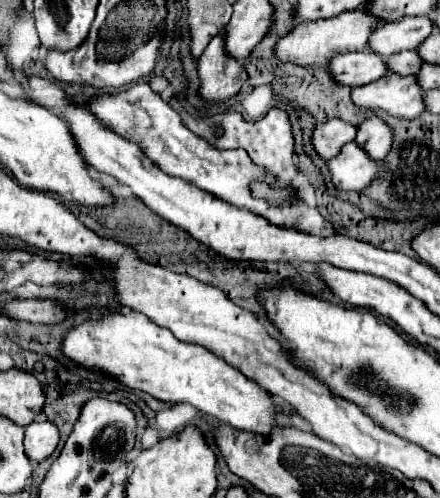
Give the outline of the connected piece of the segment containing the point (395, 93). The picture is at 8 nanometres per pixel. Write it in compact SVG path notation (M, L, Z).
M386 72L382 80L354 88L350 92L350 100L358 108L384 110L390 116L408 120L416 118L424 110L420 86L416 84L414 76L398 76L394 72Z

